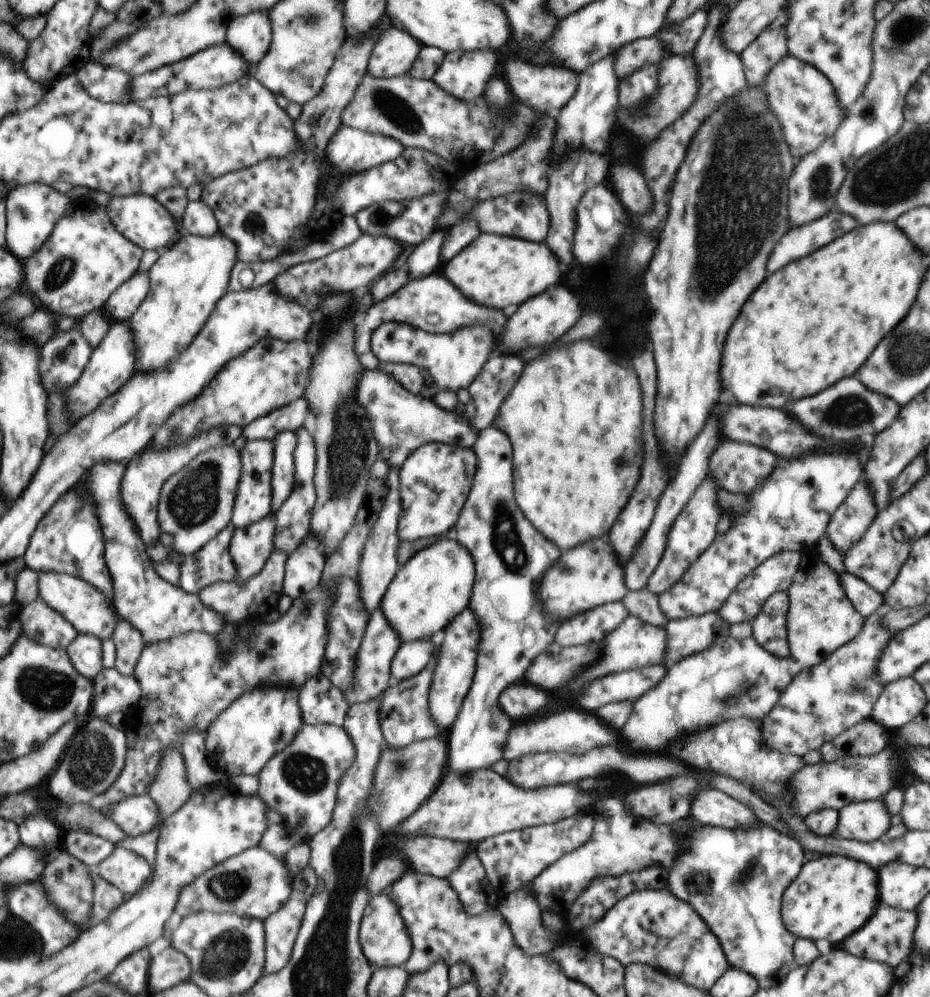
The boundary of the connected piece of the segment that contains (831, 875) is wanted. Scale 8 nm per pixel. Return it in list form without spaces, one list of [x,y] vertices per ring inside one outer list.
[[[840,855],[805,860],[781,900],[784,926],[798,939],[816,942],[824,938],[833,946],[839,946],[853,932],[860,930],[875,913],[880,902],[877,873],[865,862]]]

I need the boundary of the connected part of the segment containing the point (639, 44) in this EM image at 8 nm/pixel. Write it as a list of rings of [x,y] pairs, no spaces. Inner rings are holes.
[[[640,38],[640,40],[634,40],[622,46],[616,54],[618,54],[616,56],[616,74],[620,78],[626,78],[632,72],[636,72],[636,68],[644,66],[646,62],[652,62],[652,64],[660,62],[664,56],[664,50],[656,38]]]

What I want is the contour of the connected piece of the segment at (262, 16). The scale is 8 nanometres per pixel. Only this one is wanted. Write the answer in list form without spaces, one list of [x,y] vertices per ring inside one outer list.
[[[269,11],[236,16],[227,28],[226,42],[246,58],[251,70],[262,62],[272,42]]]

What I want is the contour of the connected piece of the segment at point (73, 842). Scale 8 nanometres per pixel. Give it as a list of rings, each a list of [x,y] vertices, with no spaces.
[[[68,831],[62,844],[72,856],[84,861],[90,868],[96,868],[116,847],[104,837],[84,831]]]

